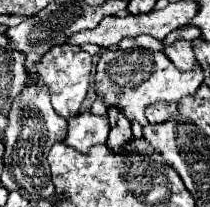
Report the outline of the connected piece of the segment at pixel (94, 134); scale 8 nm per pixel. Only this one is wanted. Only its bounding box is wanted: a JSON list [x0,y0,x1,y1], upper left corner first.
[66,111,110,151]

